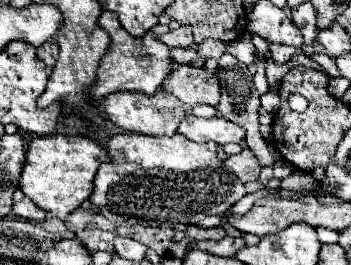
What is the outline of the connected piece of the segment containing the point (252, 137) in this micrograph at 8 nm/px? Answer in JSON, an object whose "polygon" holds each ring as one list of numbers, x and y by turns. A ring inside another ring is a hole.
{"polygon":[[223,54,219,58,219,82,221,82,221,102,217,104,217,110,219,114,225,118,225,120,231,120,239,126,243,126,247,130,247,136,245,136,245,142,247,146,255,152,259,164,273,164,275,160,279,160,273,150,267,146,267,142,263,140,261,132,259,132,259,108,261,108,261,102,259,102,259,92,255,90,255,84,253,84,253,74,249,72,249,68,239,62,235,56,231,54]]}

